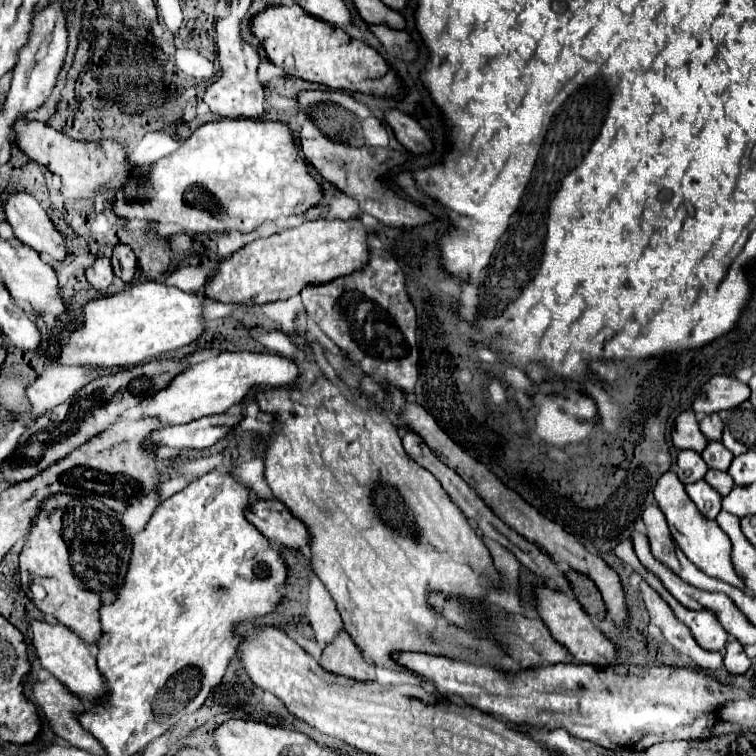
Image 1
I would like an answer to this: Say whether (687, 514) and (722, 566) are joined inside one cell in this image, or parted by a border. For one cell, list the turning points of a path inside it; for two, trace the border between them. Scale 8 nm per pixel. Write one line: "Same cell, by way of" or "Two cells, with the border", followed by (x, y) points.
Same cell, by way of (690, 530)

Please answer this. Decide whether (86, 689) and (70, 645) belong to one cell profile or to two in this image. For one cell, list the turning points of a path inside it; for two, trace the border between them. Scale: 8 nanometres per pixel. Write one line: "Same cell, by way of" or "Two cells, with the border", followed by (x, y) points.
Same cell, by way of (71, 658)

